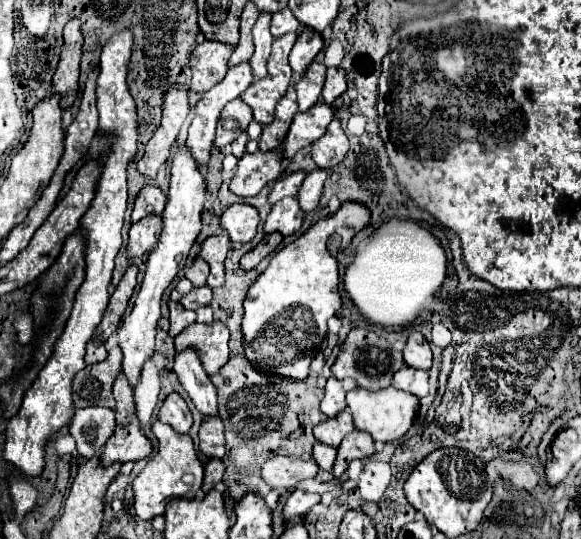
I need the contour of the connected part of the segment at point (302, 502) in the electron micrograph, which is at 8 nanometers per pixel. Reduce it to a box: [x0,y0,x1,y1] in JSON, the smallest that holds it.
[284,490,320,520]

